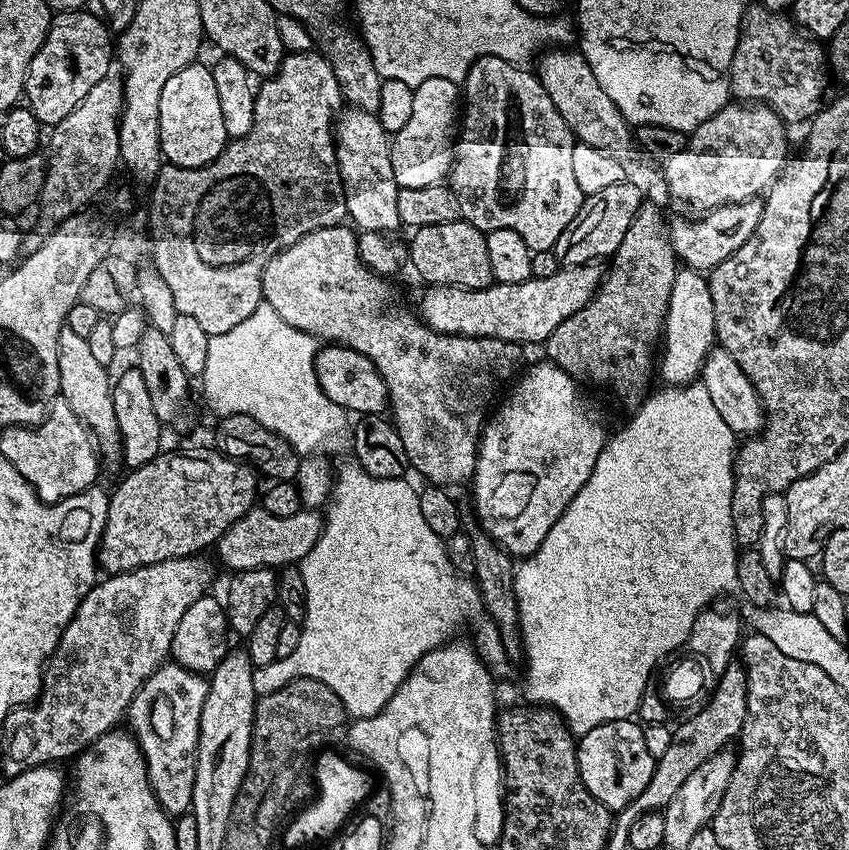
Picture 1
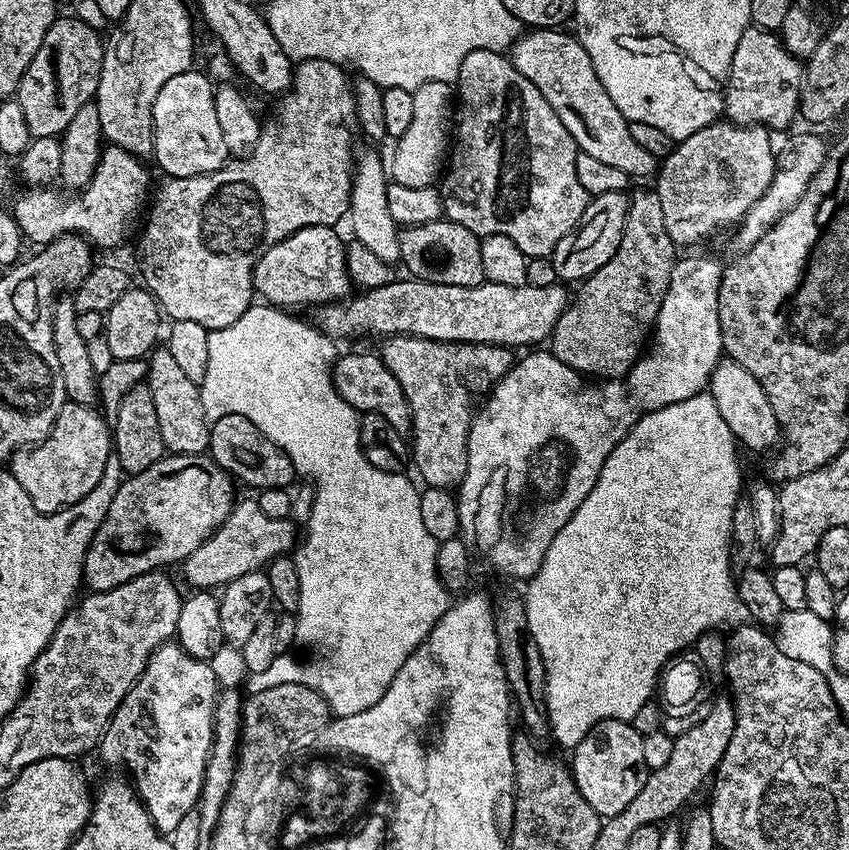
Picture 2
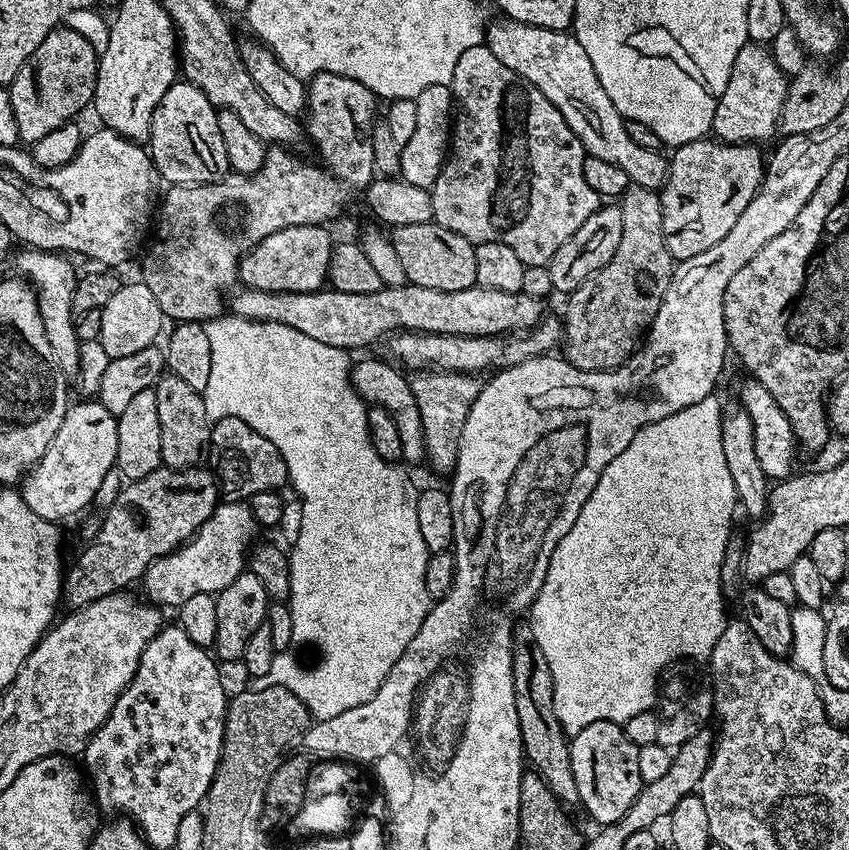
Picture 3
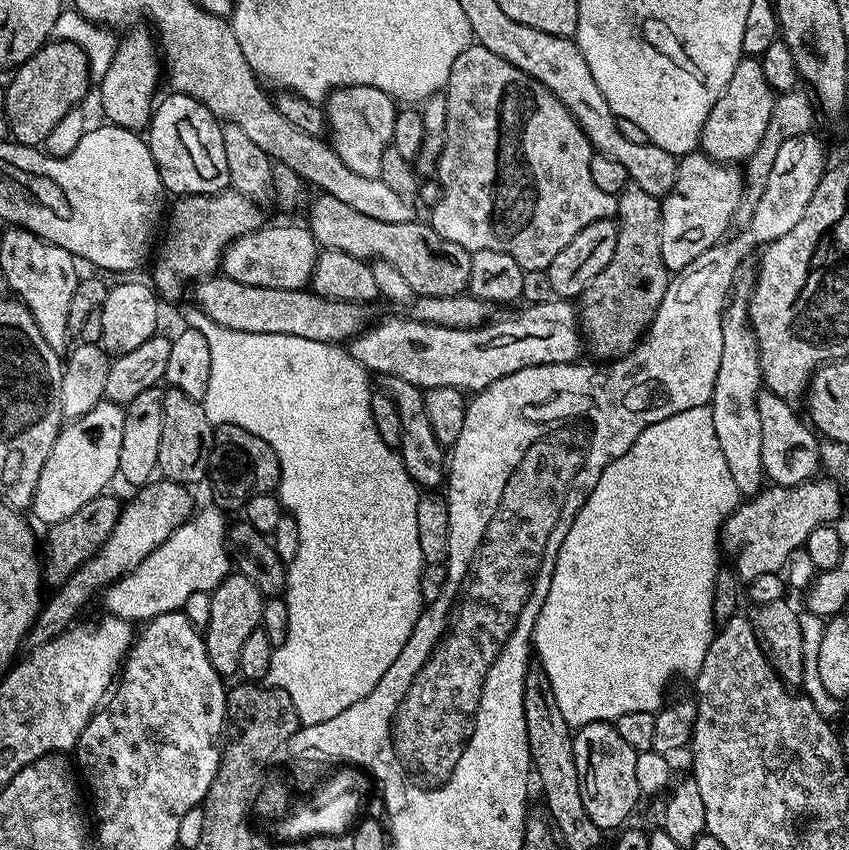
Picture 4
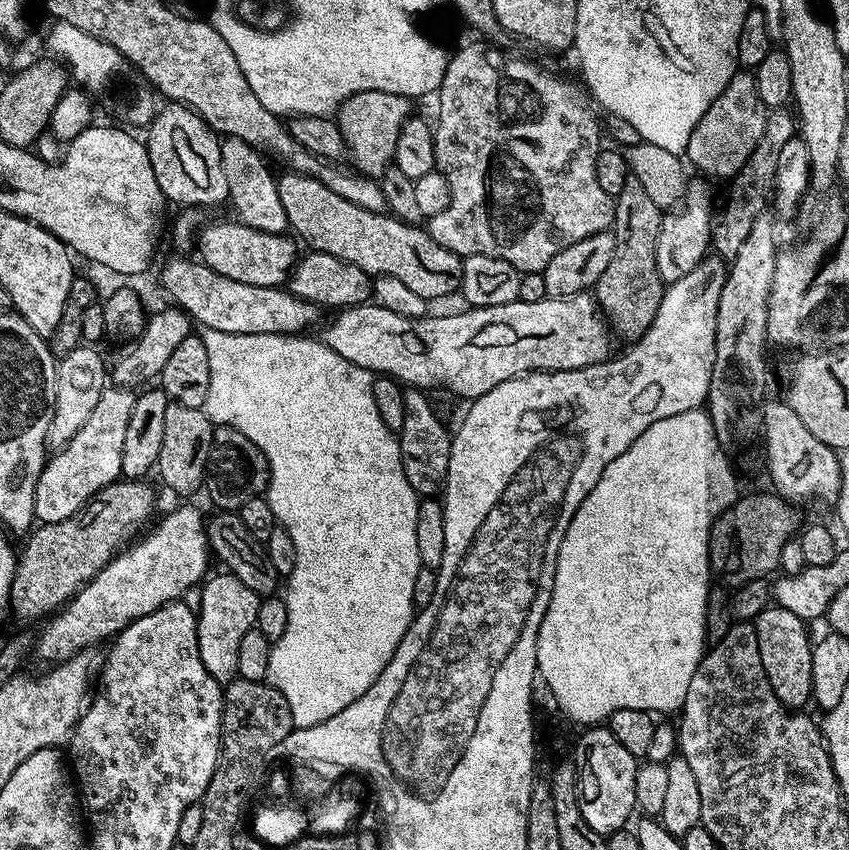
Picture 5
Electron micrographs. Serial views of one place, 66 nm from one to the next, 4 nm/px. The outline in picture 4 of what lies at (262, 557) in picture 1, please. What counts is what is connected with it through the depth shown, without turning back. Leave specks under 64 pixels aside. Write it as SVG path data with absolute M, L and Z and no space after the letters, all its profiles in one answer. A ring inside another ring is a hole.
M215 506L197 507L188 520L178 525L170 534L170 538L166 538L162 546L158 546L158 550L151 552L141 564L134 566L134 570L130 570L125 576L121 576L119 580L104 589L102 593L103 611L109 616L117 616L123 620L147 622L167 612L181 611L190 594L199 591L211 594L234 568L234 561L228 547L230 524L229 521L224 521L224 516L225 513Z

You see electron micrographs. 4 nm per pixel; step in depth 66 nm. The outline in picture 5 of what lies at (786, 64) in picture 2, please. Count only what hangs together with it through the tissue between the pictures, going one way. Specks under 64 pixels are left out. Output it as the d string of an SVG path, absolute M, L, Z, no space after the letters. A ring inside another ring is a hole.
M737 70L724 93L708 107L706 114L702 114L698 126L694 126L694 134L690 134L686 153L687 163L700 171L697 173L708 178L735 176L762 138L768 113L769 109L764 107L758 94L755 75L748 70Z

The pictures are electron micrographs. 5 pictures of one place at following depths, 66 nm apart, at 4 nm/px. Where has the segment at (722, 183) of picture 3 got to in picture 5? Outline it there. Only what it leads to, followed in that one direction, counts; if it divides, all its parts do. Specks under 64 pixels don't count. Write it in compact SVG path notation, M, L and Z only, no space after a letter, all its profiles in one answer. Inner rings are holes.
M704 178L689 179L688 193L683 198L682 207L661 219L656 262L658 274L665 285L678 282L678 278L686 278L686 274L690 274L690 270L694 270L694 266L698 266L698 262L709 255L714 207L712 208L712 192L707 183L709 181Z

